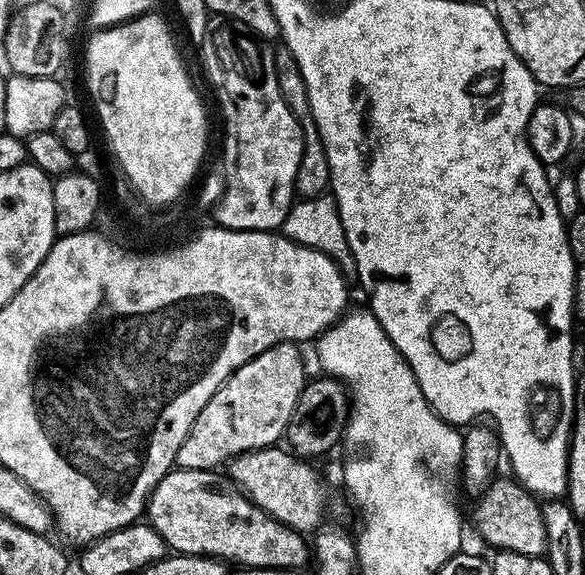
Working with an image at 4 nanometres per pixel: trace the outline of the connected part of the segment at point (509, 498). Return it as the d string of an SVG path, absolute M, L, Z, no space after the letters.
M495 477L488 489L481 491L478 503L474 506L474 526L478 534L494 546L495 551L511 550L520 556L541 558L548 548L548 532L544 528L542 502L529 490L525 490L513 477Z

